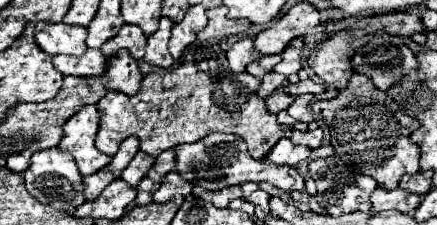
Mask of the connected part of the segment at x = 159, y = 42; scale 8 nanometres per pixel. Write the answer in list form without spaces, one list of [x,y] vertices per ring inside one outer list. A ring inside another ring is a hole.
[[[161,18],[159,30],[147,38],[147,48],[145,48],[145,58],[143,58],[147,64],[159,66],[159,68],[171,68],[173,66],[175,60],[167,50],[171,28],[173,28],[173,22],[167,18]]]

